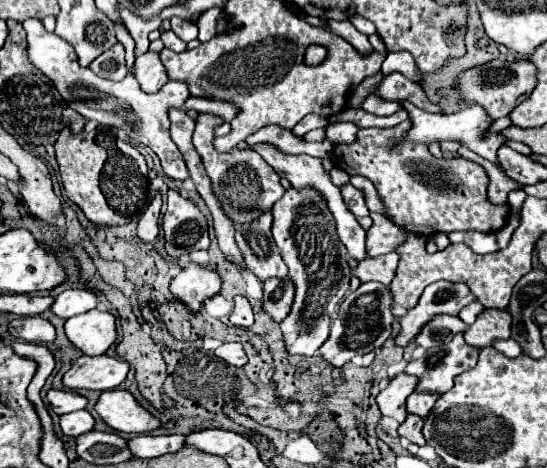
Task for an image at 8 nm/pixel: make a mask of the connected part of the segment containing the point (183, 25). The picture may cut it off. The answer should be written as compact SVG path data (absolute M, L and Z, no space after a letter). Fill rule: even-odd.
M172 18L170 22L172 22L174 34L176 34L180 40L188 43L198 36L198 26L194 26L192 22L188 22L188 20L184 20L184 18Z

